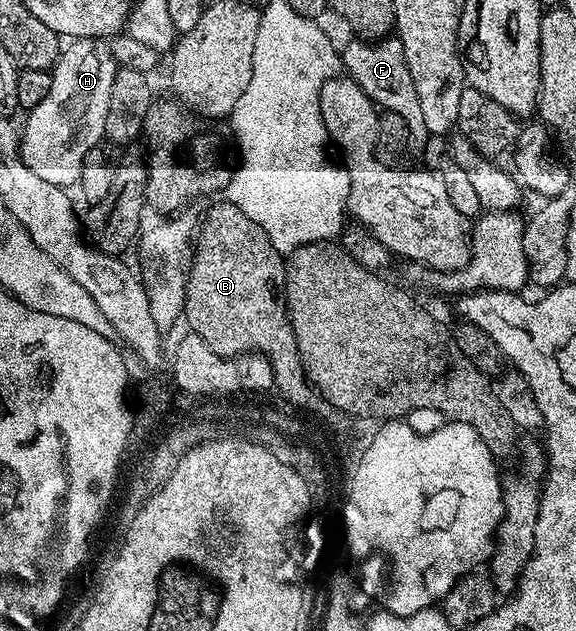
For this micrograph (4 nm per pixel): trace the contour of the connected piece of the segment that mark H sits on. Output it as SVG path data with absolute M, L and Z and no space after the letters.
M78 38L76 40L70 41L68 45L62 49L61 57L58 58L56 64L53 65L53 69L51 71L53 79L51 80L51 92L47 92L47 96L43 96L43 100L39 100L39 104L35 104L35 108L33 110L28 111L27 117L29 118L25 122L25 134L23 130L23 137L19 142L19 149L21 152L21 158L27 164L27 168L31 168L31 172L35 172L35 176L39 176L42 180L47 180L47 184L51 184L52 186L60 186L62 188L73 188L80 183L81 173L83 172L83 160L87 156L87 152L91 152L92 150L98 149L102 145L103 139L105 138L105 121L107 120L107 103L111 101L111 80L115 80L115 72L119 69L117 62L111 56L111 52L109 51L108 45L104 41L98 40L96 38Z

